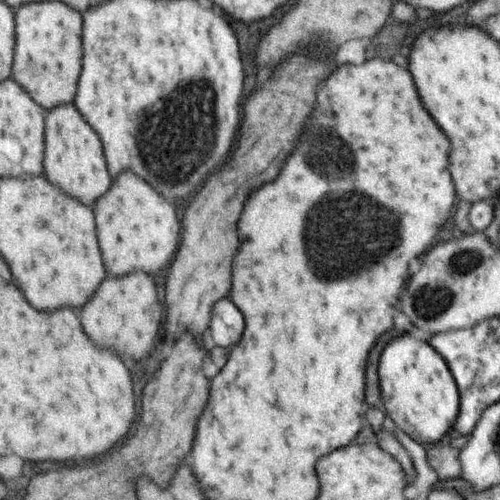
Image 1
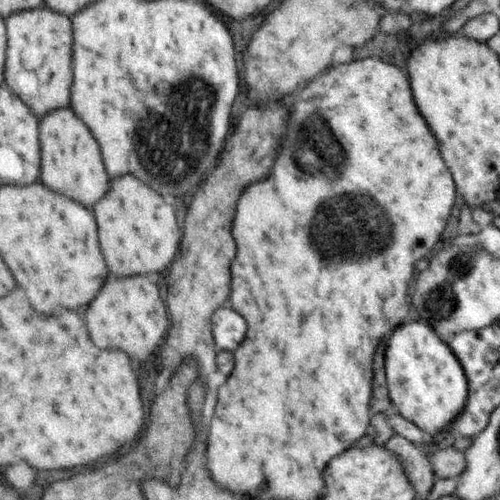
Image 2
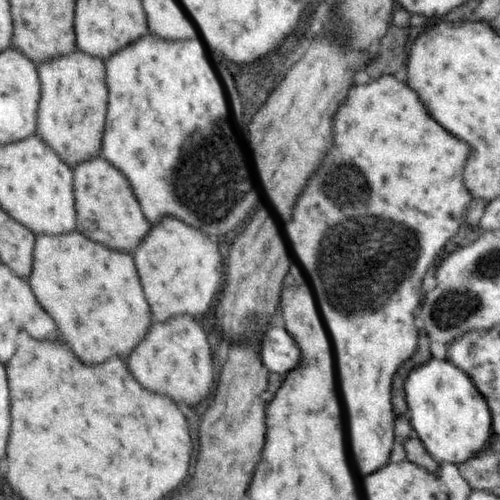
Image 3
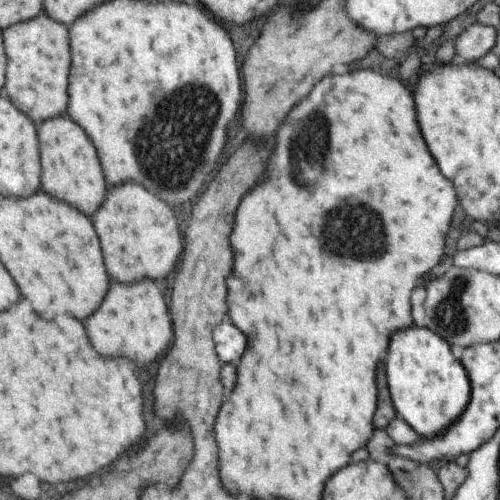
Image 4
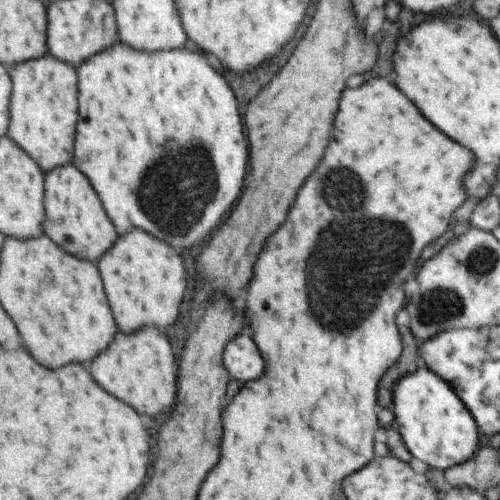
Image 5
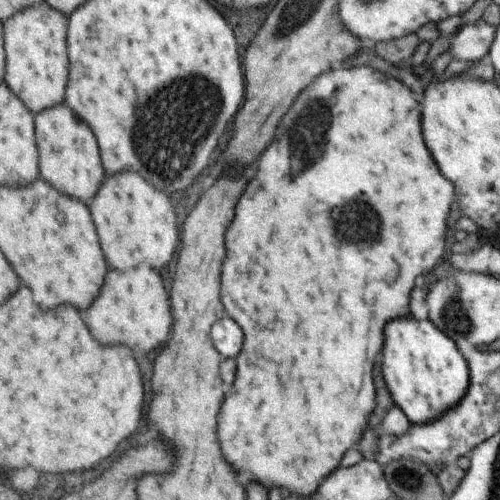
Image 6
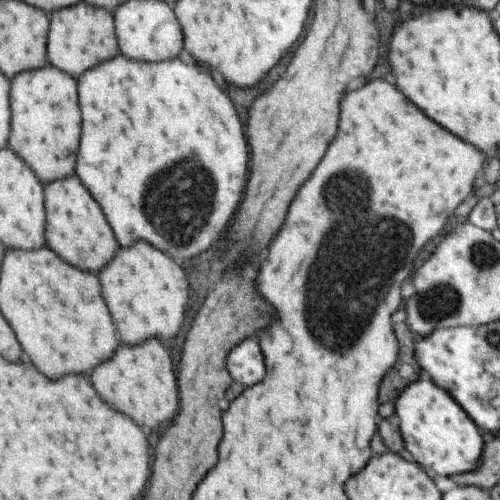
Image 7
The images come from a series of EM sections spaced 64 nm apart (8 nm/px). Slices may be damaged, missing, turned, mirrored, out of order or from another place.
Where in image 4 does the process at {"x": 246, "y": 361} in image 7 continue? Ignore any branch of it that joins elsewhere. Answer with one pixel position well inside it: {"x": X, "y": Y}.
{"x": 230, "y": 343}

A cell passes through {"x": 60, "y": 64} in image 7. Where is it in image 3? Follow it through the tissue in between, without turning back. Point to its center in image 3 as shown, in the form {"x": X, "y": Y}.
{"x": 106, "y": 21}

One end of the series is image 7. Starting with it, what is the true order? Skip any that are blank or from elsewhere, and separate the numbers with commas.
7, 5, 3, 1, 2, 4, 6

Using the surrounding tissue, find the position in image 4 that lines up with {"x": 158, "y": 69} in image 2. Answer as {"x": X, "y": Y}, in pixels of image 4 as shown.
{"x": 158, "y": 87}

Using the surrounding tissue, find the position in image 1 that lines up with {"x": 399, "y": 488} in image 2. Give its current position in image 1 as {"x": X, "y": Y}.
{"x": 386, "y": 487}

